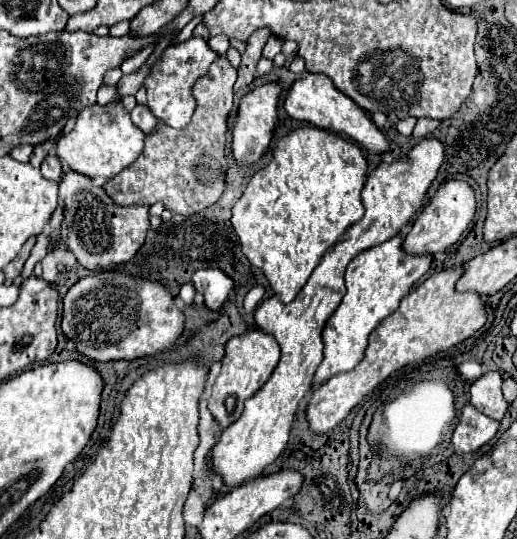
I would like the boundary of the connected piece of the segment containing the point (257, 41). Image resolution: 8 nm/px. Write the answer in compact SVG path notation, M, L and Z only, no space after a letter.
M261 29L261 31L255 31L251 35L251 39L247 41L247 51L243 53L243 61L241 61L241 67L237 69L239 71L239 77L237 77L237 83L235 83L235 89L243 89L243 87L249 87L255 79L255 69L257 69L257 63L259 59L263 57L263 47L269 39L269 31L267 29Z

